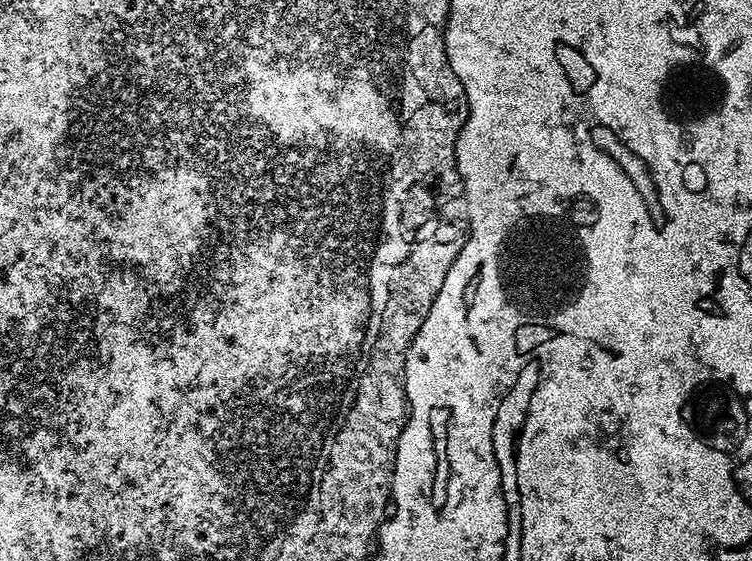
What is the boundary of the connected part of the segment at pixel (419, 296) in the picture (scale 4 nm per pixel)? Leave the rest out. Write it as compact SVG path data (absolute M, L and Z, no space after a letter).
M467 219L456 220L453 224L446 222L436 238L426 238L417 245L415 243L402 261L389 265L388 275L385 277L388 280L388 304L428 304L432 306L434 298L437 297L438 290L442 288L446 274L449 273L450 266L456 261L458 254L461 253L463 246L468 241L470 232L471 225Z

